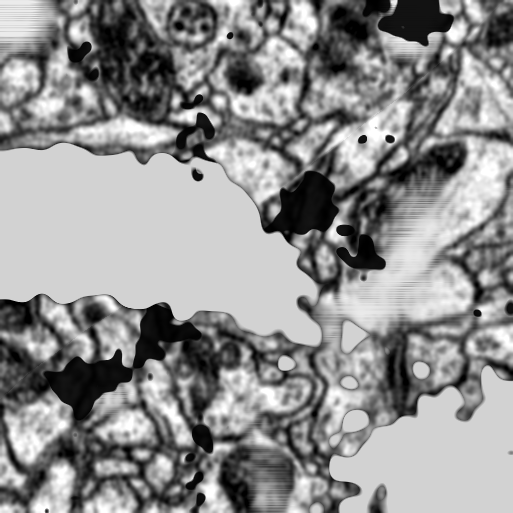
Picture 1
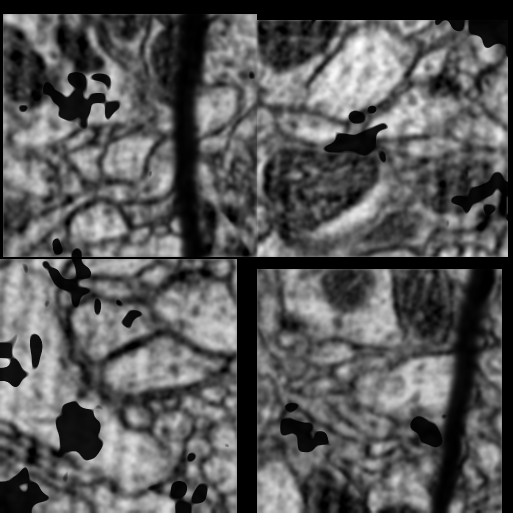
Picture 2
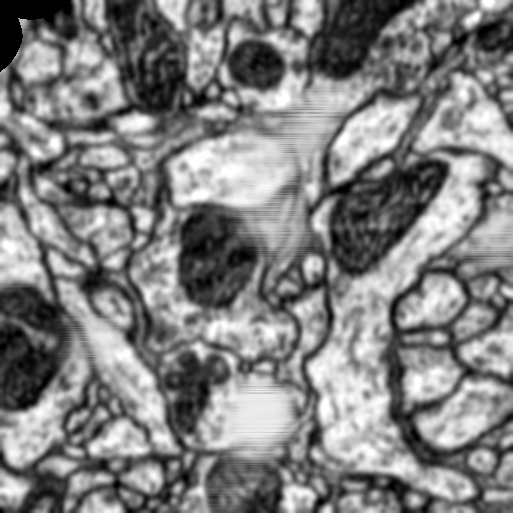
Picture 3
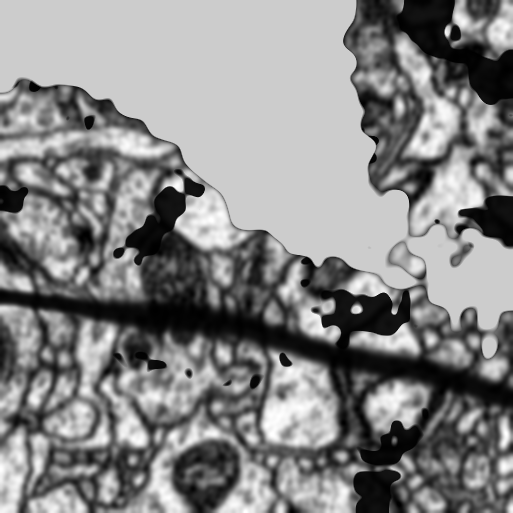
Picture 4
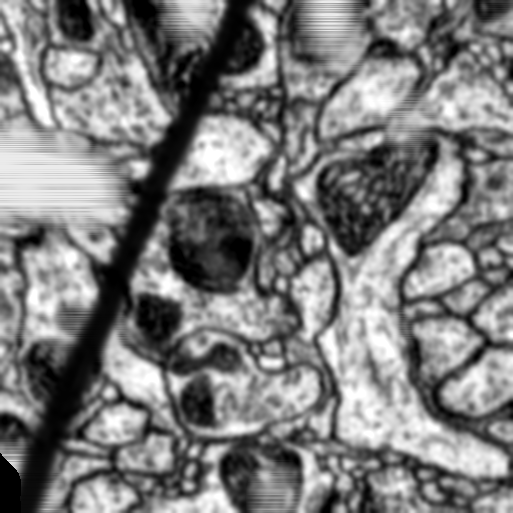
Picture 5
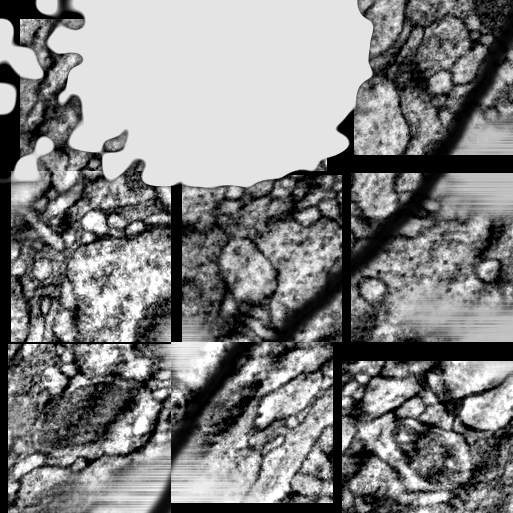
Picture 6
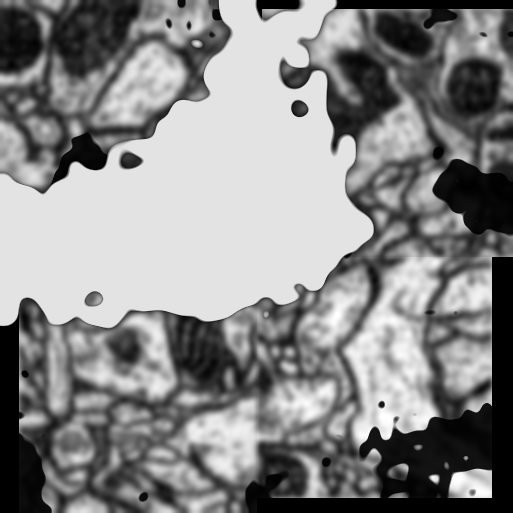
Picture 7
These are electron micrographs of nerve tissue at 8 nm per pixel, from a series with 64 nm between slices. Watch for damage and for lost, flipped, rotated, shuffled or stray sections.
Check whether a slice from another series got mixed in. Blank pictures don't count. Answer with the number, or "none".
6

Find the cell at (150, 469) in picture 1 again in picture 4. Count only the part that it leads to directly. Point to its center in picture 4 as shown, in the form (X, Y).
(109, 487)

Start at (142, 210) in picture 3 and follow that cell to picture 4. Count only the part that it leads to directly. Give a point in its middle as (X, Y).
(97, 230)

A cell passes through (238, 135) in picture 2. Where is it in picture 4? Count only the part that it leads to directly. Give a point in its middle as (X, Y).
(246, 423)

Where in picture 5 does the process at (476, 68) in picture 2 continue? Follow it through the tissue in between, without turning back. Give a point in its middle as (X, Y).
(510, 47)

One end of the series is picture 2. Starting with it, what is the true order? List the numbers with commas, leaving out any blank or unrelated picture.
2, 7, 5, 3, 1, 4

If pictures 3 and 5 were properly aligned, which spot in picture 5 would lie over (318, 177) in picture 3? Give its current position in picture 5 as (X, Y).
(305, 152)

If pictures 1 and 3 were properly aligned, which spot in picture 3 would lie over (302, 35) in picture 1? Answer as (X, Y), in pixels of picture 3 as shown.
(314, 24)

